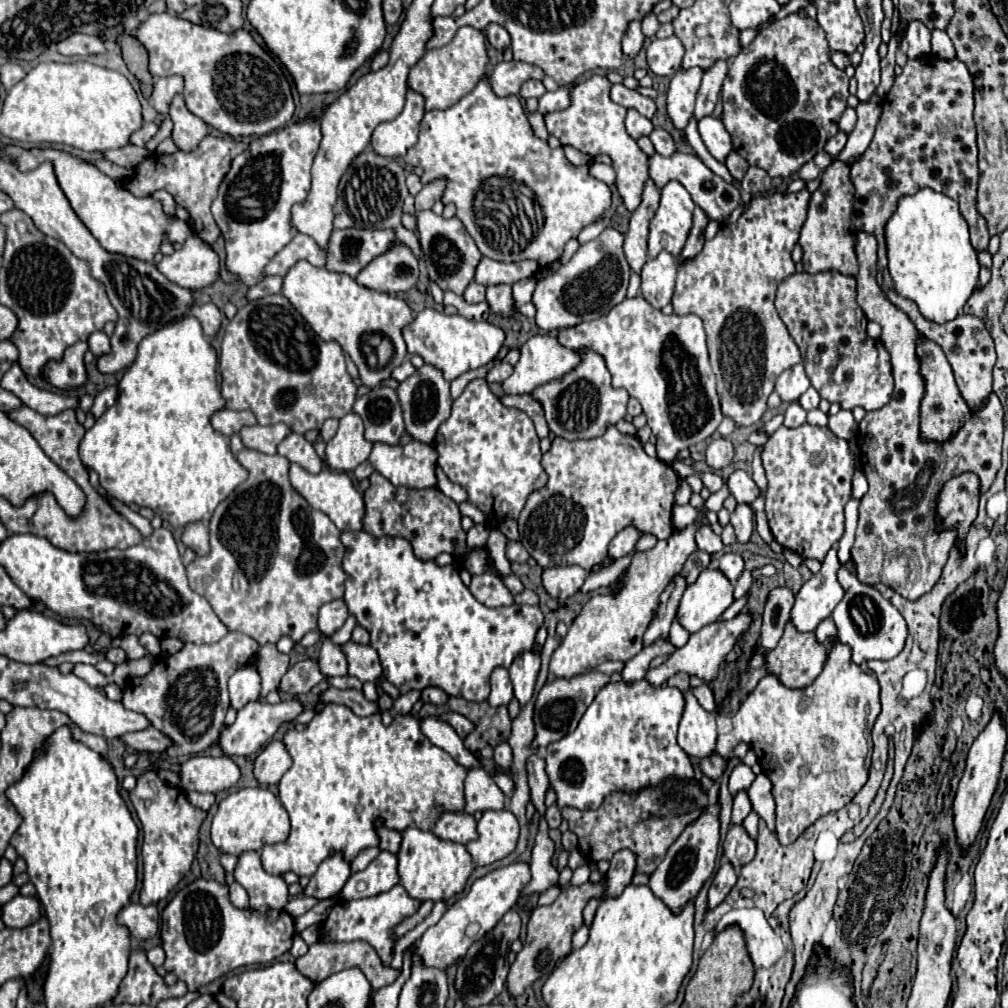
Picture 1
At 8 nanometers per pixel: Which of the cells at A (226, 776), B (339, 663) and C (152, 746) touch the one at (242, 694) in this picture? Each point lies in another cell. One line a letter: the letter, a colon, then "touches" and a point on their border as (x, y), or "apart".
A: apart
B: apart
C: apart

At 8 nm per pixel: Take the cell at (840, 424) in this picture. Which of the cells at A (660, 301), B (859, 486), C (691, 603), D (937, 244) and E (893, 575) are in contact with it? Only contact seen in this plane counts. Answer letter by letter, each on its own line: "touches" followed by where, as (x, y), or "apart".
A: apart
B: apart
C: apart
D: apart
E: touches (858, 430)

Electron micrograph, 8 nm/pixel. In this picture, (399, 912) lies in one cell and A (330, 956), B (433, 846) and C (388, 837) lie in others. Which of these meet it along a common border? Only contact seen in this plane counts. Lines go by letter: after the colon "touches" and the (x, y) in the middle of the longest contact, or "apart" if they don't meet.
A: touches (364, 942)
B: touches (408, 893)
C: apart

